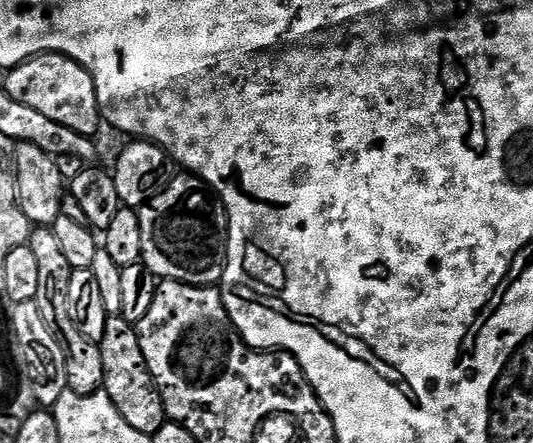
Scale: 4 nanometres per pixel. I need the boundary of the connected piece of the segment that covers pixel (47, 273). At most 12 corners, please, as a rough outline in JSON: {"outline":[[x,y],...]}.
{"outline":[[50,226],[29,246],[41,318],[65,353],[67,390],[94,395],[105,365],[98,342],[69,317],[72,273]]}

